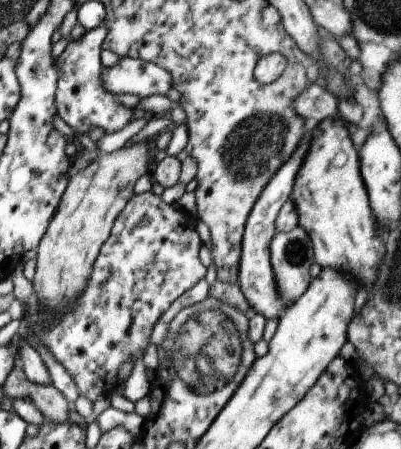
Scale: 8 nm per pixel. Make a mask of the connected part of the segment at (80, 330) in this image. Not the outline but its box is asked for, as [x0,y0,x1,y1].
[20,191,207,403]

